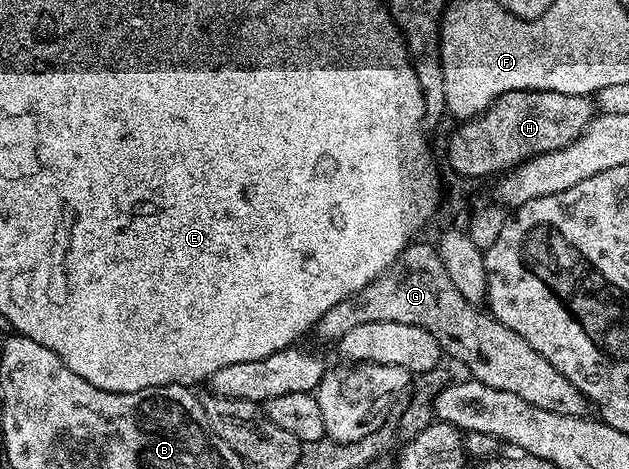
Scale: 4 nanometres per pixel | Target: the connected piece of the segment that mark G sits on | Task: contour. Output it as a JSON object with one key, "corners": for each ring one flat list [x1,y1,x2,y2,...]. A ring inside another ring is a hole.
{"corners":[[418,243,407,244,392,266,368,282,368,286,336,302,336,306,314,325,313,335,336,342,344,338,348,330,364,326,364,322,404,322,408,326,420,326,436,338,438,347,447,357,459,360,470,371,467,373,484,382,484,386,508,390,508,394,516,394,516,398,524,398,524,402,532,402,532,406,540,406,540,410,552,410,552,414,587,415,586,396,576,390,548,358,536,354,516,330,508,330,508,326,501,324,489,311,465,301,464,295,452,284,435,245]]}

